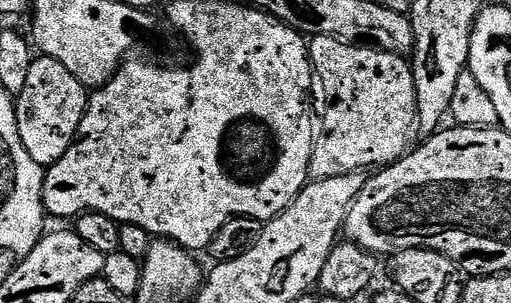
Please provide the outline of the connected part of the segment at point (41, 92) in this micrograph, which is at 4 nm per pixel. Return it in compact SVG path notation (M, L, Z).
M38 55L27 72L26 85L21 95L16 97L17 125L19 138L23 138L23 146L27 146L27 154L35 158L35 162L48 166L59 162L63 154L77 139L77 131L89 104L90 93L85 85L80 84L55 58Z

